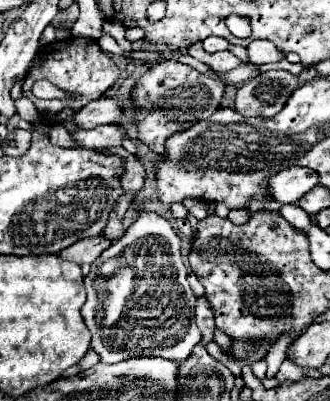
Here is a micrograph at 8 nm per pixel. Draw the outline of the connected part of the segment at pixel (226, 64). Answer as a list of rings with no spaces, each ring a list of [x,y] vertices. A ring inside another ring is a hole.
[[[200,45],[190,47],[190,53],[192,53],[192,57],[196,57],[196,59],[202,61],[202,63],[206,63],[210,69],[214,69],[214,71],[218,71],[218,73],[232,71],[232,69],[236,69],[236,67],[242,63],[242,61],[240,61],[234,53],[230,53],[230,51],[206,53]]]

